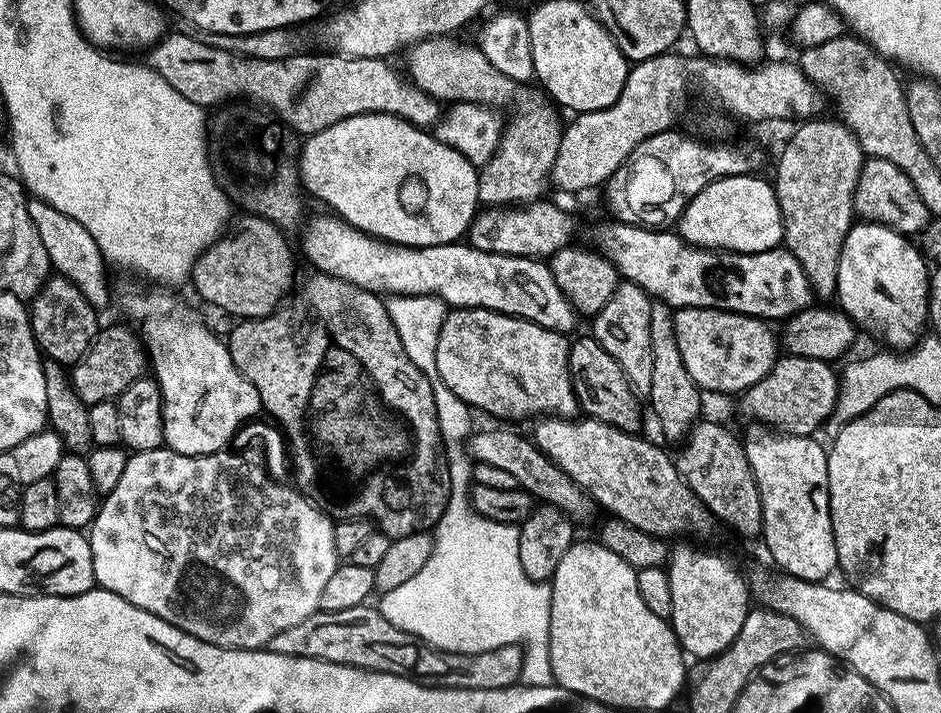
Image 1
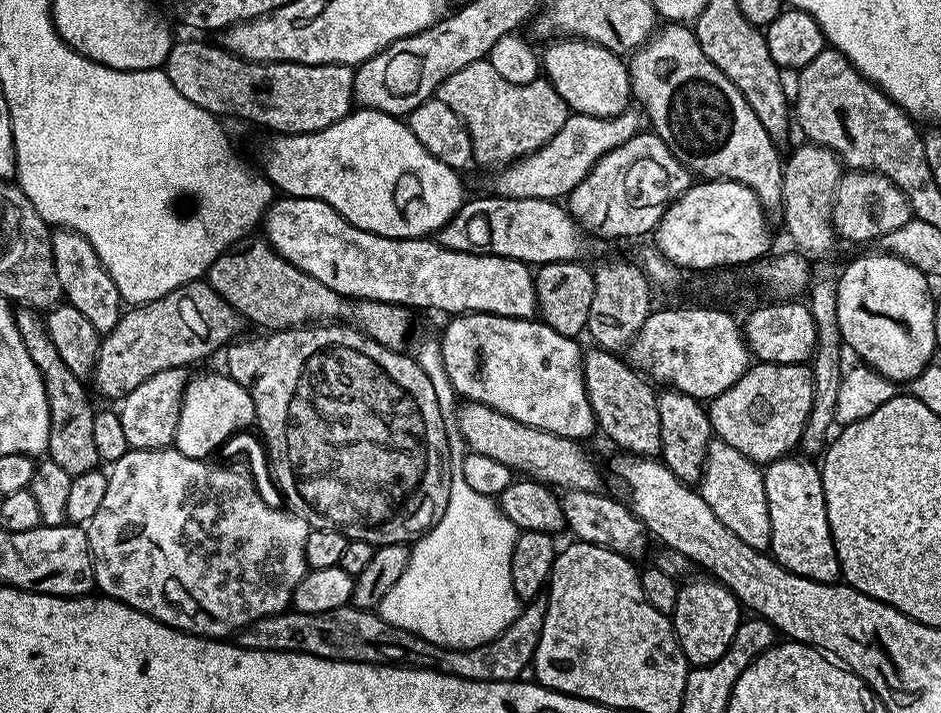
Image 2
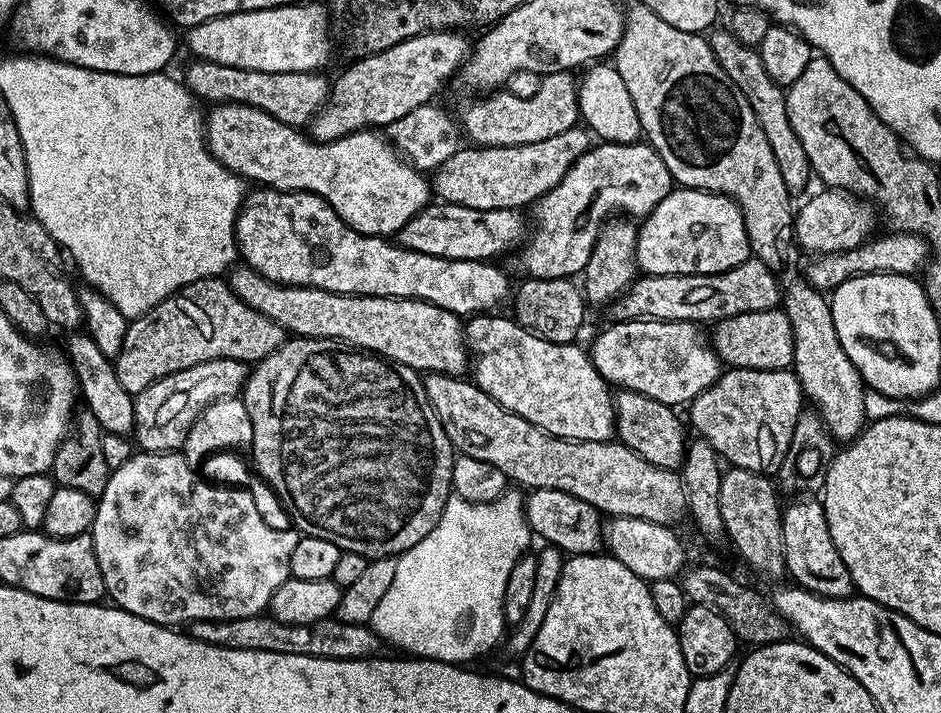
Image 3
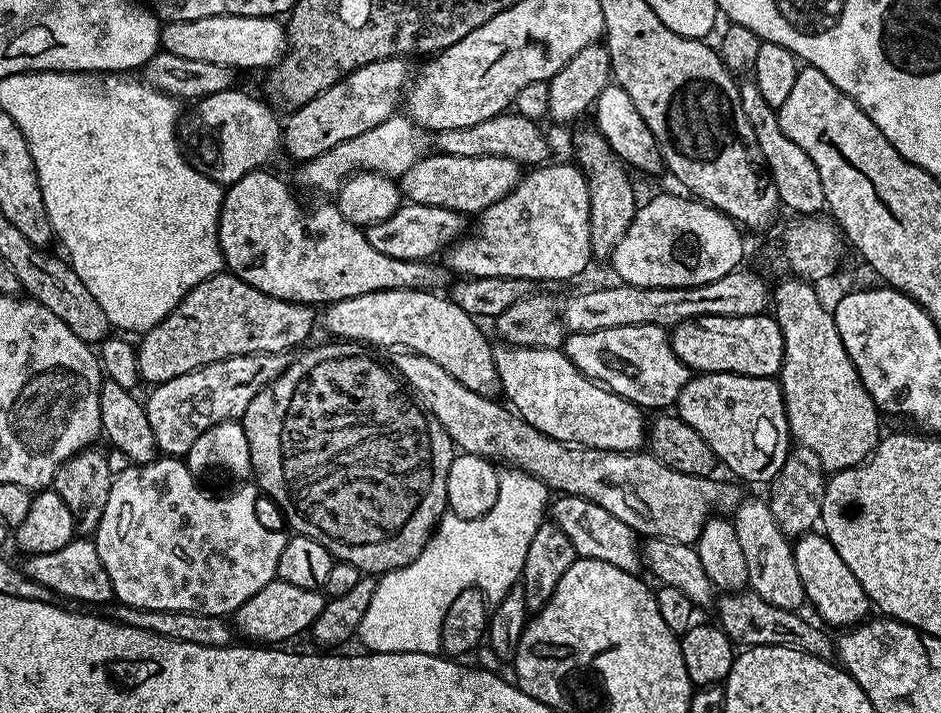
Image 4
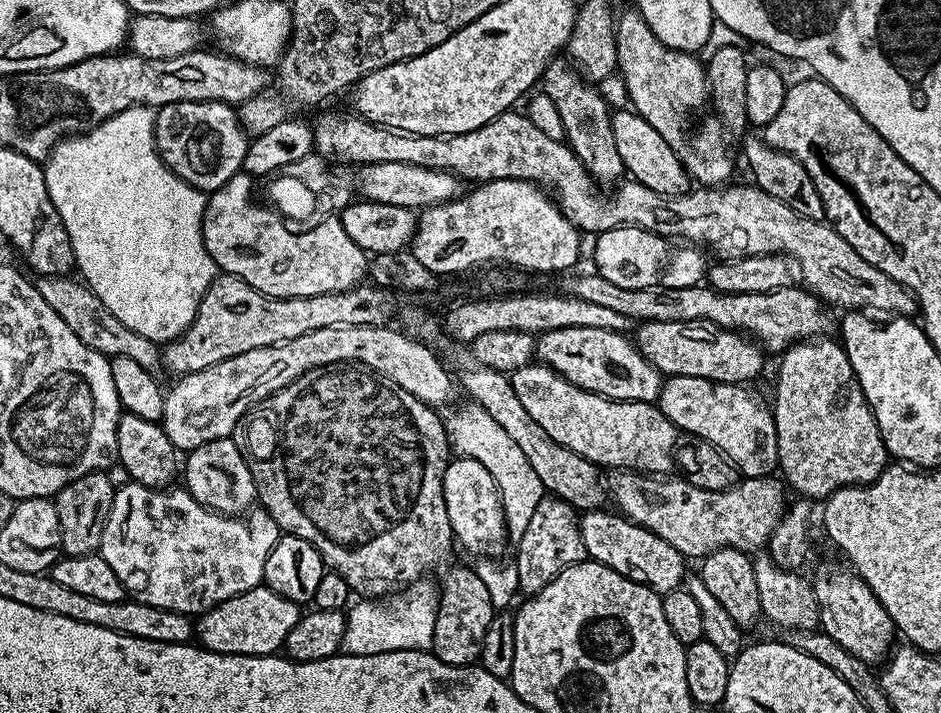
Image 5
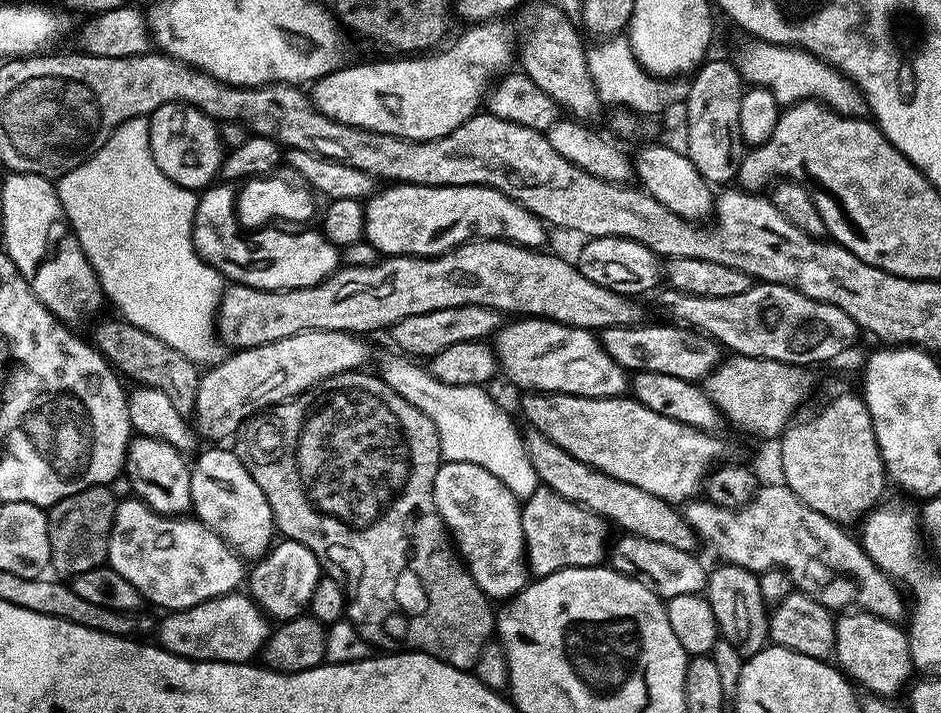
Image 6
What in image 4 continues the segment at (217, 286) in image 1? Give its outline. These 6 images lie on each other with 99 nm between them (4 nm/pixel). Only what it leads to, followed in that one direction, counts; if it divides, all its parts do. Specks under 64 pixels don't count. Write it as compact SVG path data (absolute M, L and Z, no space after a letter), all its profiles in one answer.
M395 288L394 290L382 290L370 294L358 294L354 298L335 300L327 305L322 312L322 328L329 332L329 337L339 338L344 342L363 342L365 345L373 344L376 348L400 349L405 352L417 352L430 362L438 362L450 378L458 378L466 390L474 390L474 394L482 394L489 398L501 395L500 379L498 378L498 366L494 344L484 337L484 332L479 328L477 317L471 316L461 306L455 304L447 295L436 290L423 288Z

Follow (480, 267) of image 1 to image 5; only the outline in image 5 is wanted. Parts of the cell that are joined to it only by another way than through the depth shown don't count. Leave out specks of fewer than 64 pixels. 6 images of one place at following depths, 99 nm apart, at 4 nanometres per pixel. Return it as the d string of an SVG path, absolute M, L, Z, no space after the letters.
M241 170L230 178L218 190L214 190L204 201L204 217L202 218L202 238L206 242L206 250L216 263L221 273L242 278L254 290L264 296L278 298L294 298L295 296L321 296L331 292L345 292L357 287L365 279L370 261L369 253L364 252L346 234L339 215L326 218L320 226L306 234L290 234L284 225L284 217L267 203L259 204L252 193L253 177Z

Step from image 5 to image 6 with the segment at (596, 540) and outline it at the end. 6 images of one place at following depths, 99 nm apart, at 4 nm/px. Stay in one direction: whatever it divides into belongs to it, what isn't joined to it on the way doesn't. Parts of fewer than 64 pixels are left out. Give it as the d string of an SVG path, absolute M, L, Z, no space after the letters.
M627 534L610 548L610 564L624 576L642 582L651 592L661 598L678 594L700 594L708 587L709 569L704 568L696 554L686 550L678 550L675 546L666 546L666 542L650 542L650 538L638 538Z

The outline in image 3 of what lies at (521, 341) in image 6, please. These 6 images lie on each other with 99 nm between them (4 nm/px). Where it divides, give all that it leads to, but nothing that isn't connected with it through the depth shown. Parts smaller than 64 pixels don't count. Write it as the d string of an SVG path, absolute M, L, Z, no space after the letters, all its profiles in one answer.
M621 320L612 322L605 332L596 336L596 341L590 347L592 365L598 374L609 385L625 392L646 394L646 398L654 398L663 404L673 406L687 405L702 390L706 390L715 382L722 371L722 361L716 355L709 337L703 327L691 322L662 322L661 320Z

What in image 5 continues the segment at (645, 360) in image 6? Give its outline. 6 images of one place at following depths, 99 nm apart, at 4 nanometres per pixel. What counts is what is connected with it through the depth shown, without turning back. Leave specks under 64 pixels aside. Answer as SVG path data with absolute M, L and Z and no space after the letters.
M708 320L696 321L643 321L634 335L634 343L640 353L653 364L665 377L689 376L690 378L706 378L723 384L747 385L764 368L766 352L751 335L740 331L732 331Z

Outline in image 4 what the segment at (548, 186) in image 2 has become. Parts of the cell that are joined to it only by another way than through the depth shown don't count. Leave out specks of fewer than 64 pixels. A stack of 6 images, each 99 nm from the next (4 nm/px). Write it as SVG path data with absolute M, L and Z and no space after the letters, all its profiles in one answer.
M433 151L398 177L400 195L409 204L442 206L461 214L485 212L498 198L504 198L522 179L522 166L501 156L459 156Z

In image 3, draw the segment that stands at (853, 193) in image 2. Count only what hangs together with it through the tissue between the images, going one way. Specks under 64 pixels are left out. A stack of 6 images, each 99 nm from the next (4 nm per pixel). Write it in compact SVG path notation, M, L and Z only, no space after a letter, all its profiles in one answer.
M825 187L794 212L794 239L805 253L821 256L854 250L873 235L871 203L857 198L842 188Z

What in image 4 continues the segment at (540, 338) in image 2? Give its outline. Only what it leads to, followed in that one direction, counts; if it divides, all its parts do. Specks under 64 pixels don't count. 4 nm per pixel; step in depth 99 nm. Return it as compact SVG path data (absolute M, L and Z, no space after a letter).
M500 346L495 349L495 354L503 399L511 405L516 415L534 426L534 430L569 446L597 448L603 452L635 452L645 447L646 416L642 409L583 376L560 348Z

